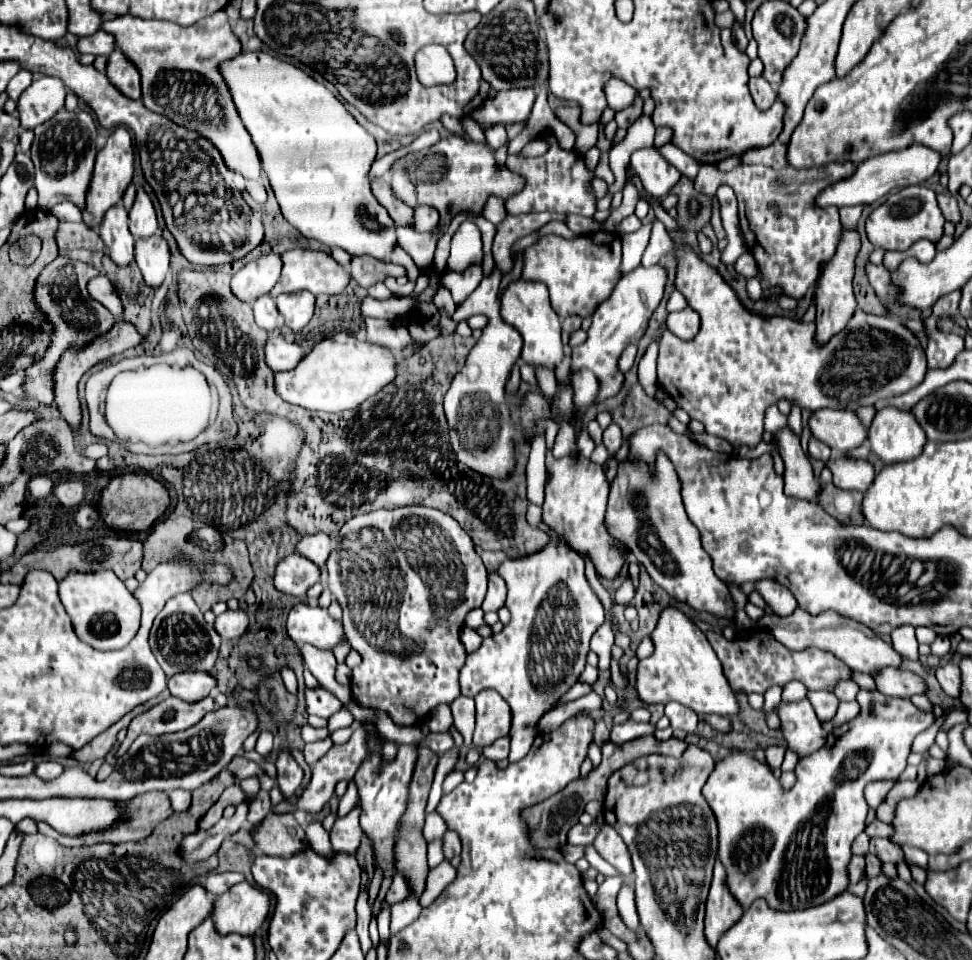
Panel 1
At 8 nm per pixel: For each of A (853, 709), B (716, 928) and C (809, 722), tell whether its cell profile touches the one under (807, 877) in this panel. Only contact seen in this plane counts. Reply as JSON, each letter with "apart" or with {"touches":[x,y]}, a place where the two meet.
{"A":{"touches":[854,717]},"B":{"touches":[728,885]},"C":{"touches":[814,751]}}

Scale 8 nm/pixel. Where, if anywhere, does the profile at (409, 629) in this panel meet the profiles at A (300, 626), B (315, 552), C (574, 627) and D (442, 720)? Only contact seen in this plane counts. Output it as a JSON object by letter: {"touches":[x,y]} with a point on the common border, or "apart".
{"A":{"touches":[342,629]},"B":{"touches":[328,555]},"C":{"touches":[459,674]},"D":{"touches":[434,707]}}

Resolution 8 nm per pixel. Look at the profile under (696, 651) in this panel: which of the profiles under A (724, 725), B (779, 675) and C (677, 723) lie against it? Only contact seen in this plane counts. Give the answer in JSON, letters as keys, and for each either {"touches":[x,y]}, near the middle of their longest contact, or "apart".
{"A":{"touches":[715,714]},"B":{"touches":[720,663]},"C":{"touches":[683,704]}}

